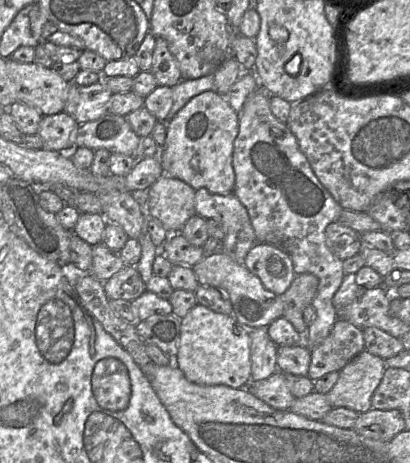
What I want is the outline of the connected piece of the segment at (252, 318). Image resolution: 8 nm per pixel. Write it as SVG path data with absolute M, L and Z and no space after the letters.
M225 252L204 257L192 269L200 285L217 288L230 299L234 317L245 327L268 327L274 320L283 316L281 296L266 289L256 275Z

